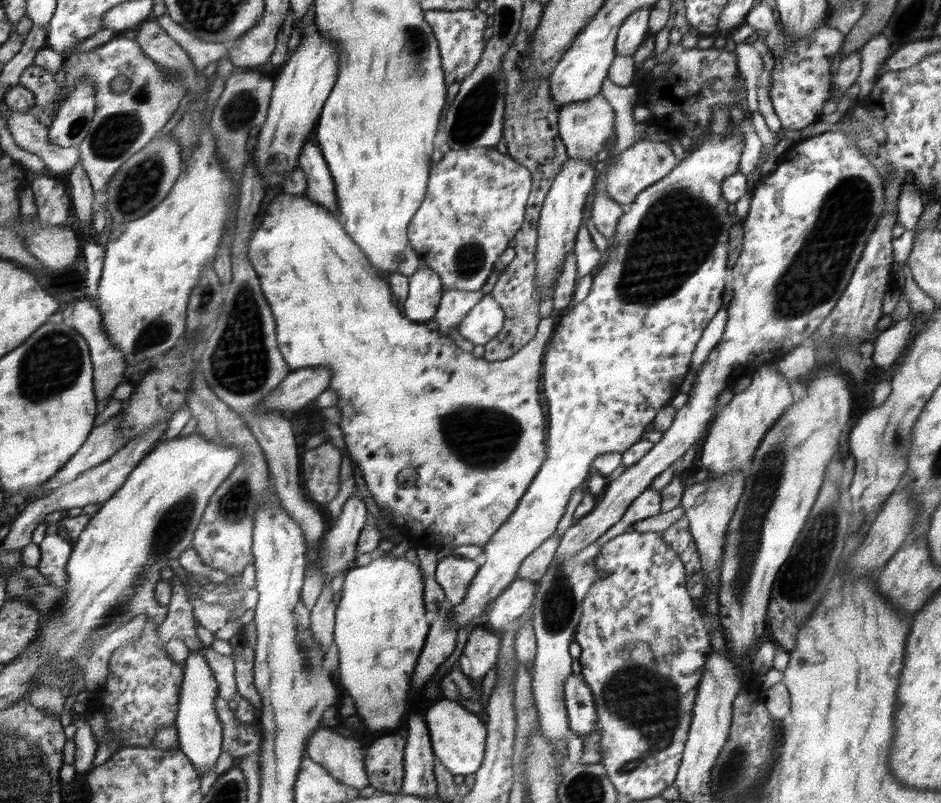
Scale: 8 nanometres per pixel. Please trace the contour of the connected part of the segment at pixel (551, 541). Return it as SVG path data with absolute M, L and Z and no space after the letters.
M574 504L568 506L567 513L563 514L563 518L560 521L560 530L556 529L556 532L552 534L551 537L548 537L547 540L523 562L522 568L519 569L519 578L538 582L538 580L545 575L548 566L550 566L550 563L552 563L552 560L555 558L560 539L573 525L572 512L574 512Z

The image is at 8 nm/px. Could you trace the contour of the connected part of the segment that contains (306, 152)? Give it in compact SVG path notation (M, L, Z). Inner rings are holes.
M307 139L298 166L307 178L307 189L304 195L341 218L338 214L335 184L319 146L315 146Z

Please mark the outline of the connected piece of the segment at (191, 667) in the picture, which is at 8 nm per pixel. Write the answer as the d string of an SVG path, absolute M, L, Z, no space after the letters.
M192 653L185 666L186 677L183 682L183 694L180 702L179 730L181 750L192 759L192 762L199 768L201 776L208 770L213 770L222 756L225 741L225 726L222 722L219 710L216 708L216 701L220 697L220 683L217 676L214 676L211 662L206 655Z

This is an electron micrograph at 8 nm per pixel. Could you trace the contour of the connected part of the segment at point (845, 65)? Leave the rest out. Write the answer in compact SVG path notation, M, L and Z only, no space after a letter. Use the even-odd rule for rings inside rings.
M856 50L842 59L836 76L831 79L833 89L830 98L822 107L822 115L829 115L832 114L832 112L836 112L836 106L838 106L840 96L857 83L860 72L861 54Z

